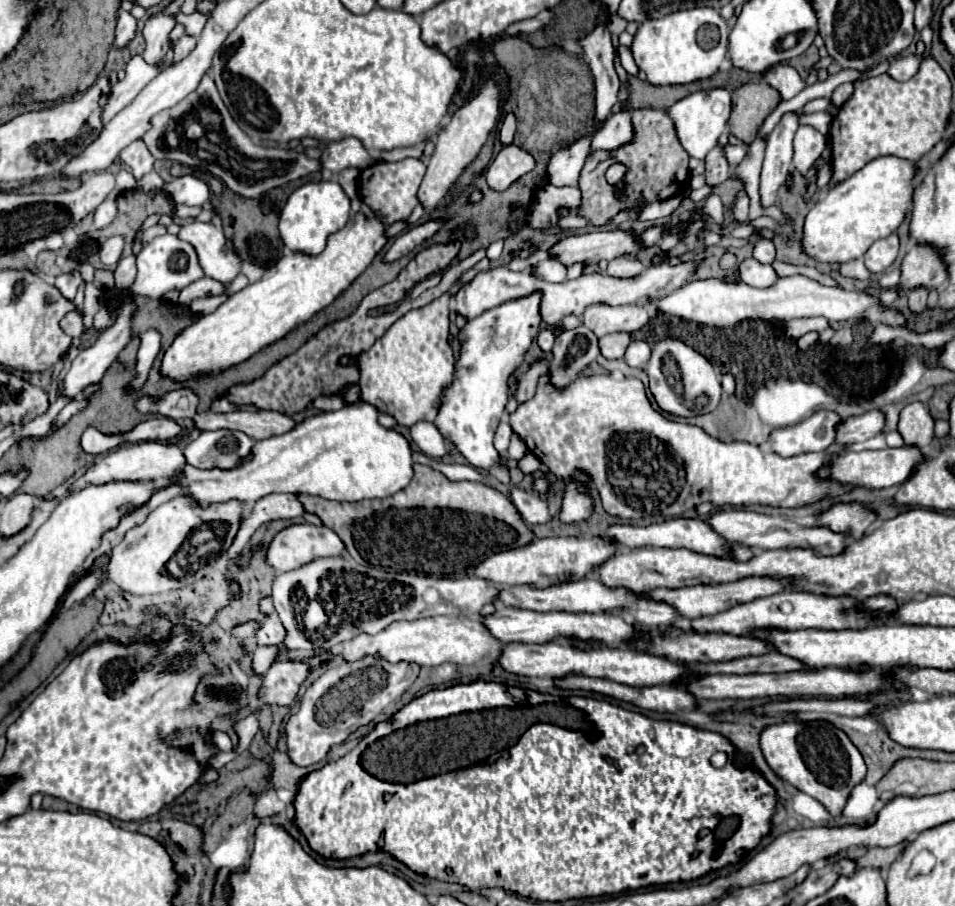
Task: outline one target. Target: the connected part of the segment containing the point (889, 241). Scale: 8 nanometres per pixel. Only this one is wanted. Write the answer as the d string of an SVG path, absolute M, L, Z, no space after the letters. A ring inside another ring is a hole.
M895 233L889 235L889 237L885 237L885 239L879 239L863 255L865 267L871 273L883 273L895 261L897 251L899 251L899 239L897 239Z

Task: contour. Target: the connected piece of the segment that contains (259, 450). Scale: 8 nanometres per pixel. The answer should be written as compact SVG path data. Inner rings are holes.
M359 403L339 411L317 413L285 435L257 441L253 459L237 469L203 471L185 465L179 483L187 487L187 495L207 507L229 499L251 505L269 493L307 493L333 501L379 499L407 487L411 477L413 461L407 439L393 429L381 427L373 405Z

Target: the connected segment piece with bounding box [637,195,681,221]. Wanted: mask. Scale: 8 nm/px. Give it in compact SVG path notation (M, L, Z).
M673 195L669 199L663 199L663 201L657 201L657 203L649 203L641 215L637 215L637 221L655 221L655 219L663 219L663 217L669 217L677 205L681 203L681 195Z

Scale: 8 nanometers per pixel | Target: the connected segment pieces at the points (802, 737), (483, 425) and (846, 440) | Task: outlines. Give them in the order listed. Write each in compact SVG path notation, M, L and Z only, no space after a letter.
M793 721L769 725L763 729L761 749L769 767L785 783L817 799L831 813L831 817L839 817L843 813L853 787L859 785L867 773L865 761L849 737L825 721Z
M529 295L469 319L457 333L459 353L453 381L441 391L439 411L433 425L473 467L489 469L499 459L499 453L493 447L493 435L509 401L509 377L523 365L525 353L537 337L539 327L539 295Z
M879 409L867 411L857 417L849 417L843 425L839 425L837 443L851 445L851 443L867 441L867 439L883 433L883 427L885 427L885 415Z

